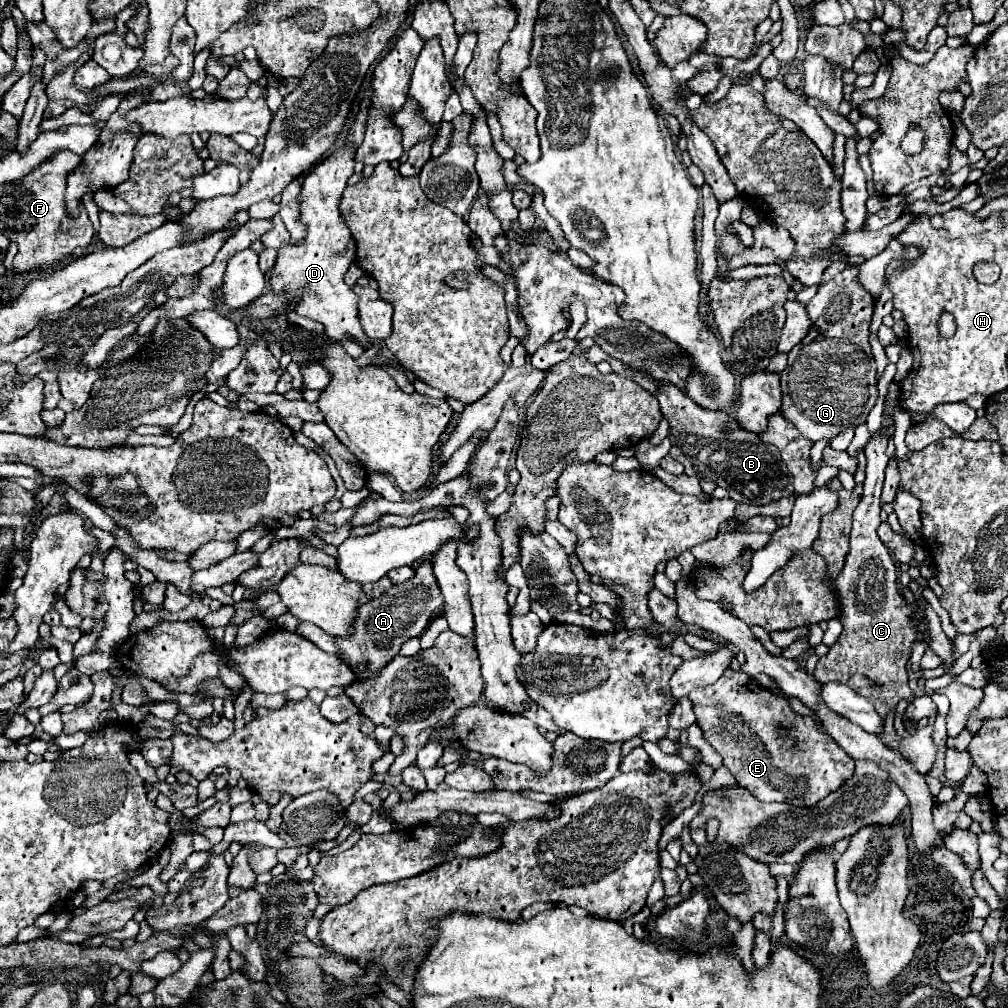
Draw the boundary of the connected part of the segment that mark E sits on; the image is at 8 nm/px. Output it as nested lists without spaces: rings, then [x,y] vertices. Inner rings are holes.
[[[726,669],[720,683],[693,689],[688,698],[706,741],[722,755],[736,783],[760,801],[812,807],[844,785],[854,773],[854,759],[828,733],[820,731],[812,717],[795,713],[784,699],[764,689],[744,671]],[[776,725],[792,729],[792,737],[780,737]]]

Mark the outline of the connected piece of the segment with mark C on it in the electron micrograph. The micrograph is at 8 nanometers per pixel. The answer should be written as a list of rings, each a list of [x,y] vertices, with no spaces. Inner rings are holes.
[[[890,383],[886,393],[886,423],[870,437],[864,447],[866,453],[866,481],[860,503],[854,511],[854,523],[850,533],[850,553],[846,557],[846,565],[842,573],[836,577],[834,587],[840,593],[840,621],[844,631],[840,639],[830,647],[830,653],[820,657],[814,677],[818,681],[838,681],[848,685],[852,691],[866,697],[876,711],[886,717],[898,701],[912,701],[914,693],[908,687],[906,663],[910,659],[910,651],[916,639],[916,631],[908,615],[912,607],[898,593],[898,577],[896,563],[884,543],[878,539],[876,529],[880,527],[880,491],[884,483],[884,469],[888,463],[886,447],[888,439],[894,435],[894,411],[898,407],[898,385]],[[884,429],[884,433],[882,433]]]

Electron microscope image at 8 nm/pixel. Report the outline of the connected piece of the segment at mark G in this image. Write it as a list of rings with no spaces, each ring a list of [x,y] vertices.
[[[850,267],[834,275],[830,281],[818,285],[818,293],[808,303],[808,315],[814,321],[810,333],[802,343],[792,347],[788,355],[788,365],[780,373],[782,385],[782,413],[788,421],[792,421],[804,437],[810,441],[832,439],[846,427],[858,427],[866,421],[870,409],[878,399],[876,389],[876,361],[872,357],[868,327],[874,313],[874,299],[864,289],[858,279],[858,267]]]

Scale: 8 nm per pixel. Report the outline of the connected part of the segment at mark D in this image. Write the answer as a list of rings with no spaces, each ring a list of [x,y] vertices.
[[[338,149],[328,159],[322,159],[302,183],[300,193],[300,221],[308,225],[308,235],[298,245],[284,245],[278,251],[278,259],[270,279],[270,285],[276,293],[300,295],[294,311],[300,317],[310,317],[320,321],[326,327],[330,339],[348,339],[350,335],[362,343],[370,339],[364,337],[356,313],[356,295],[344,283],[344,273],[356,259],[354,241],[350,229],[340,219],[340,197],[346,189],[348,179],[354,173],[354,149]]]

